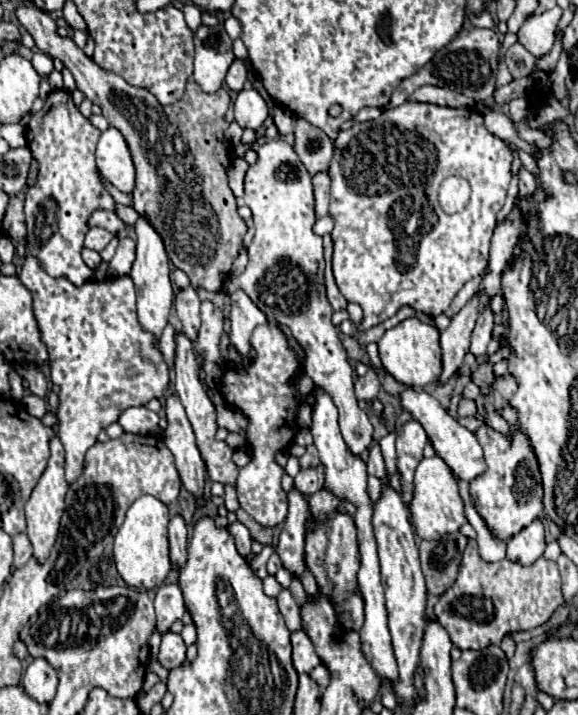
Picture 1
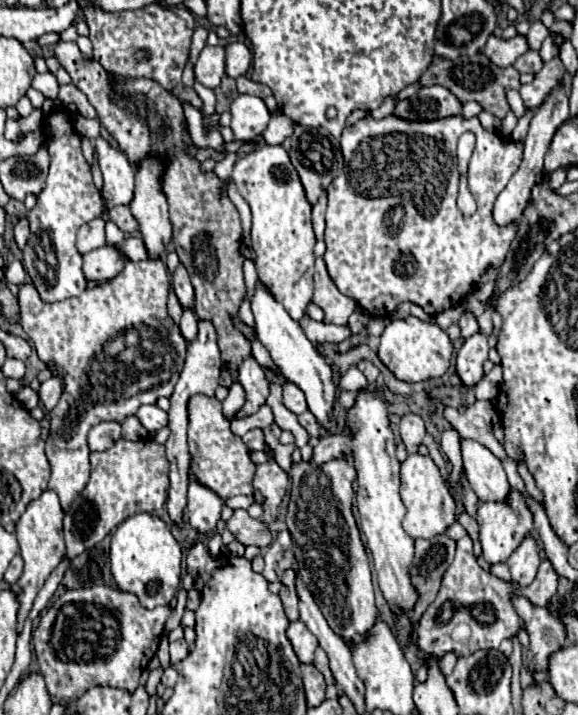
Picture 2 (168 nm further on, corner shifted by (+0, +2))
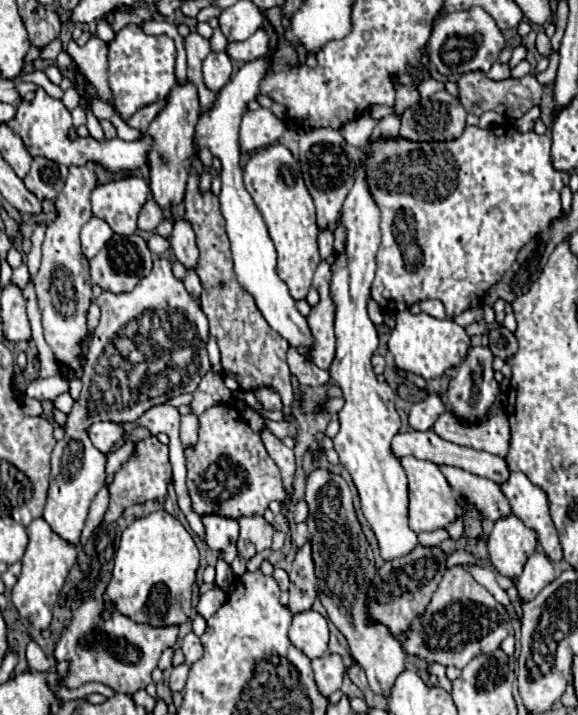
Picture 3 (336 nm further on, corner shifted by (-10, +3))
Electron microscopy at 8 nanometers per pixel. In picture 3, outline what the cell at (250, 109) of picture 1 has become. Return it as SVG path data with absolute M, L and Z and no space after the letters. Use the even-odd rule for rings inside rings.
M260 106L256 110L248 110L242 116L242 124L240 124L242 154L248 154L256 148L276 144L278 138L284 134L284 130L286 130L284 122L278 120L270 108Z

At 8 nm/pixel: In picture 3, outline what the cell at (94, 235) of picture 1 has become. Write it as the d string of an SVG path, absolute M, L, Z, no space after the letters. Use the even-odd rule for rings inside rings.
M96 216L90 218L90 220L84 224L82 232L80 232L84 256L86 256L86 258L96 256L112 236L114 236L114 232L112 232L112 228L110 228L104 220L100 220L100 218L96 218Z

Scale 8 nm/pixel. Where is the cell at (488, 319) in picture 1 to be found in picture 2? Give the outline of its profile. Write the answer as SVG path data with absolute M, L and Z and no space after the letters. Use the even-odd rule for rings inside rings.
M480 331L466 339L462 349L456 355L456 375L462 385L474 387L482 379L482 365L488 359L488 339Z

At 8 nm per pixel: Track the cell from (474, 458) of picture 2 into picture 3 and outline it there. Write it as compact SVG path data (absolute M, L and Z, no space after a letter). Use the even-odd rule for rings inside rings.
M510 470L510 476L506 482L498 484L502 494L508 498L512 514L518 516L528 528L534 528L538 534L538 542L542 544L546 556L552 562L562 560L562 550L558 542L558 534L552 526L550 514L548 514L548 500L546 494L534 486L526 474Z

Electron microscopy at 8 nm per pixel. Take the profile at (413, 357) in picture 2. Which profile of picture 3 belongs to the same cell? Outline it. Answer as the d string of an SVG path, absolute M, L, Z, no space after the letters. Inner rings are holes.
M404 310L396 316L396 326L388 340L388 350L394 356L394 362L400 370L418 374L426 380L442 376L446 370L456 368L470 348L470 336L462 326L452 322L450 318L438 320L428 314L412 314L410 310Z

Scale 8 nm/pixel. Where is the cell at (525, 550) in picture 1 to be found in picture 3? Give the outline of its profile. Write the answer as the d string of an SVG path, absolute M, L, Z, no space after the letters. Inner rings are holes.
M534 552L528 558L522 574L514 580L514 584L522 598L534 598L554 578L556 578L556 574L554 574L554 566L552 566L550 558L546 554Z

